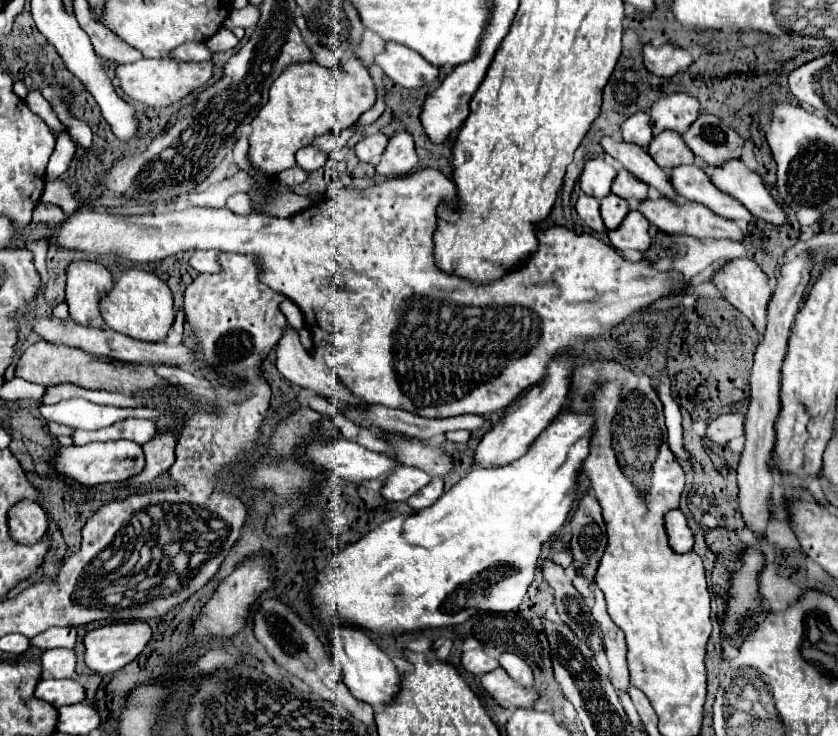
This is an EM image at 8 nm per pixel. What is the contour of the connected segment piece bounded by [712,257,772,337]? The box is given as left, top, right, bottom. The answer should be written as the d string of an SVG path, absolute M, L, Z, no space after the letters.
M748 257L734 259L714 275L712 283L728 303L732 303L754 323L760 337L764 337L766 307L772 297L766 273Z

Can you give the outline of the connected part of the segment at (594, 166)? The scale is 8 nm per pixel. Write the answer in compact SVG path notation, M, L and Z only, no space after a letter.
M596 157L596 159L590 159L584 165L584 171L582 171L578 183L580 183L580 189L586 195L596 197L600 201L600 199L604 199L610 193L614 175L616 175L614 167L608 165L602 157Z

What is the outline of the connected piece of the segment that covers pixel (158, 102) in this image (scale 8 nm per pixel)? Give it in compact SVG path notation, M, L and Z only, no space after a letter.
M140 59L136 63L118 65L116 77L120 79L122 91L130 99L140 101L140 103L150 105L150 107L166 107L166 105L172 105L174 101L180 101L190 91L194 91L202 83L206 83L212 77L212 63L210 61L178 63L178 61L172 61L172 59Z

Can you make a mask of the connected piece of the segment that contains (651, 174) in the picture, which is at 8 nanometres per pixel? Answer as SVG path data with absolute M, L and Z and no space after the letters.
M602 137L600 145L606 153L610 153L614 159L618 159L624 165L624 169L634 173L638 179L642 179L648 185L654 185L664 197L676 199L676 191L672 189L670 179L654 163L654 159L650 159L646 149L642 149L634 143L626 143L622 139L612 139L612 137Z

